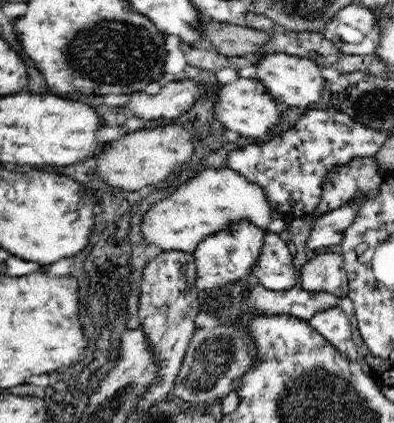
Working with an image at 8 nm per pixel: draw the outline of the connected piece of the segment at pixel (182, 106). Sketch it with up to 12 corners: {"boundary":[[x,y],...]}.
{"boundary":[[192,79],[167,82],[156,95],[133,92],[133,118],[173,120],[202,97]]}

